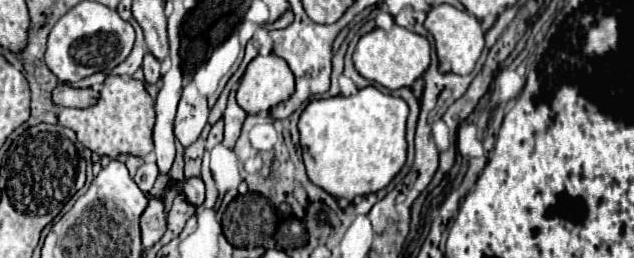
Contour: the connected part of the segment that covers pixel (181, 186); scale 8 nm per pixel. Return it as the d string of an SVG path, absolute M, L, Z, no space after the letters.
M189 177L189 179L181 179L181 181L177 181L177 183L169 179L165 191L173 191L173 189L175 189L179 195L183 195L189 205L199 207L199 205L203 205L203 201L205 201L205 183L203 183L201 177Z

